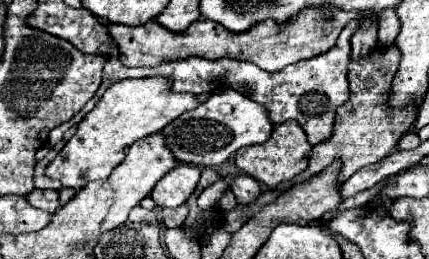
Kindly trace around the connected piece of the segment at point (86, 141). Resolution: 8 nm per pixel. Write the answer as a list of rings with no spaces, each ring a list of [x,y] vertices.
[[[163,76],[127,78],[115,82],[101,96],[97,106],[79,122],[71,140],[47,166],[45,174],[67,188],[81,190],[93,180],[107,180],[111,170],[125,158],[129,146],[149,134],[161,132],[173,118],[199,106],[195,94],[175,94]]]

